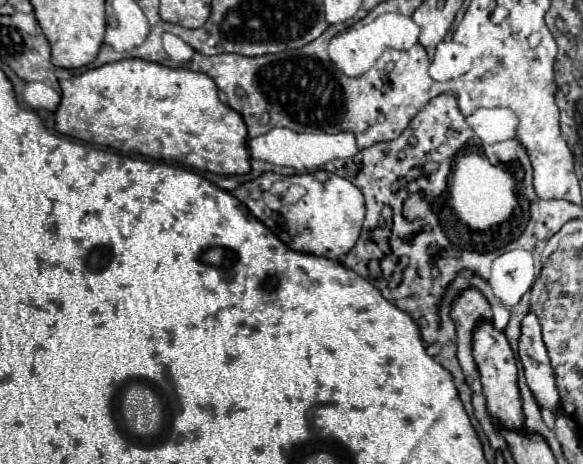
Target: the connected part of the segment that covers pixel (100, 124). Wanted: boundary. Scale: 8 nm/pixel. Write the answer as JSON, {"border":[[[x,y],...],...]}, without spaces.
{"border":[[[123,59],[117,63],[109,63],[103,65],[99,69],[89,69],[77,77],[73,77],[71,81],[61,81],[61,89],[63,89],[63,99],[61,105],[55,113],[55,129],[63,135],[81,139],[85,143],[93,143],[93,145],[103,145],[103,147],[111,147],[117,149],[125,155],[145,155],[157,161],[169,161],[169,163],[181,163],[187,169],[201,169],[201,171],[211,171],[217,175],[245,175],[251,171],[251,157],[249,157],[249,149],[245,149],[245,141],[247,139],[247,125],[241,117],[241,113],[237,113],[235,109],[229,109],[229,105],[225,105],[219,99],[219,89],[217,85],[213,85],[213,79],[205,73],[197,73],[185,67],[173,69],[173,67],[165,67],[159,63],[151,63],[151,61],[143,61],[143,59]]]}

